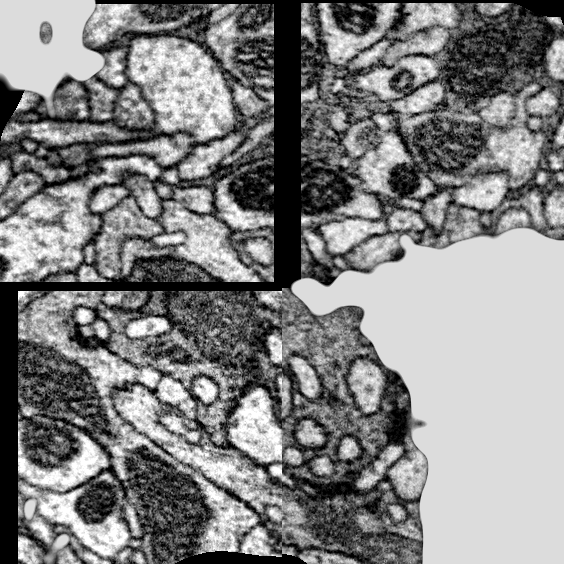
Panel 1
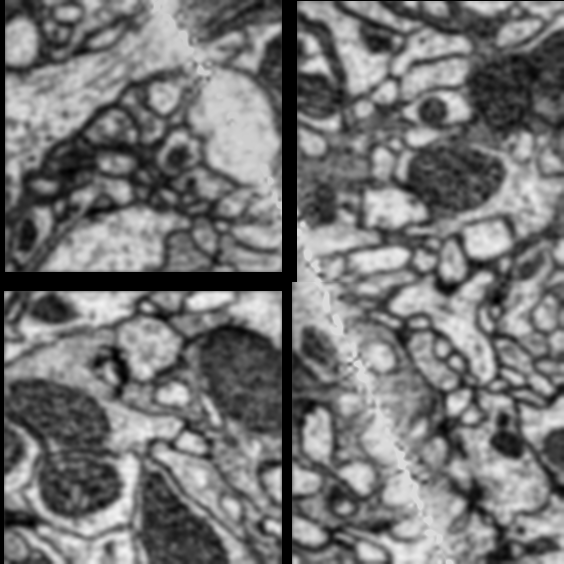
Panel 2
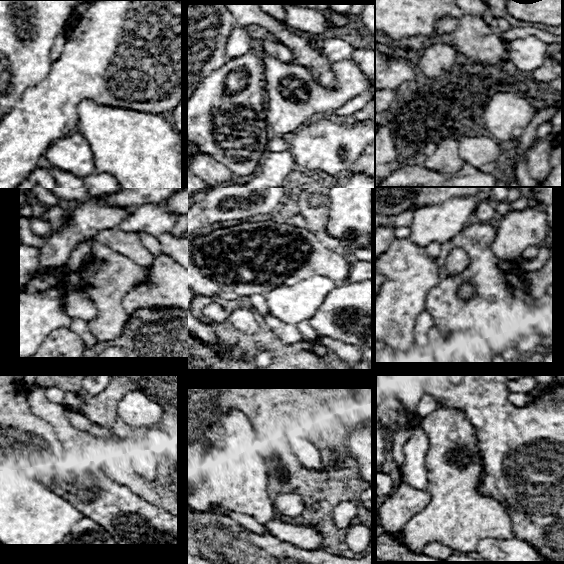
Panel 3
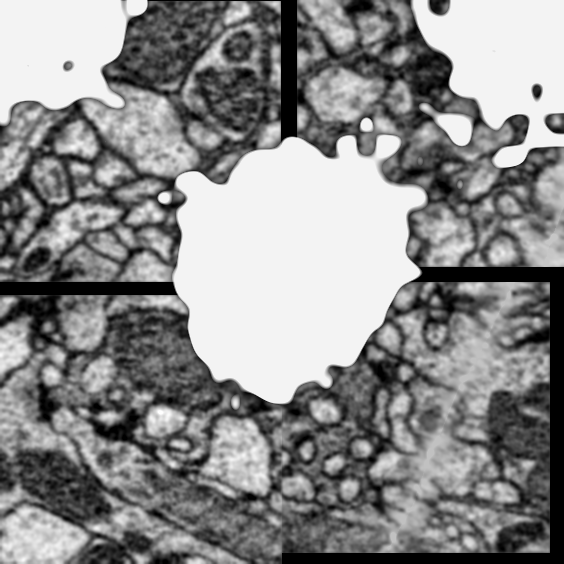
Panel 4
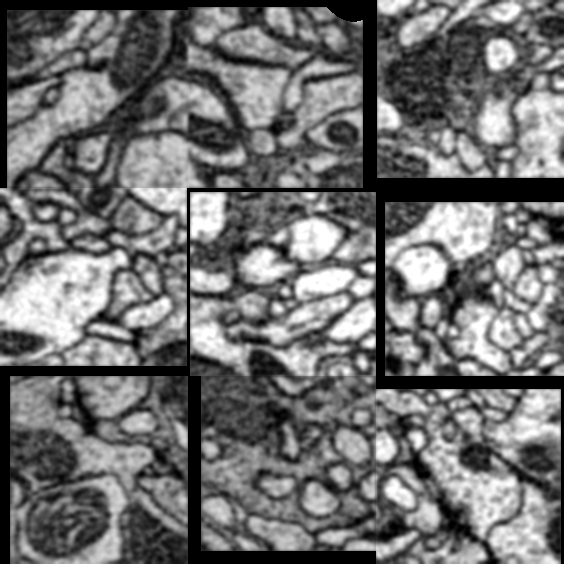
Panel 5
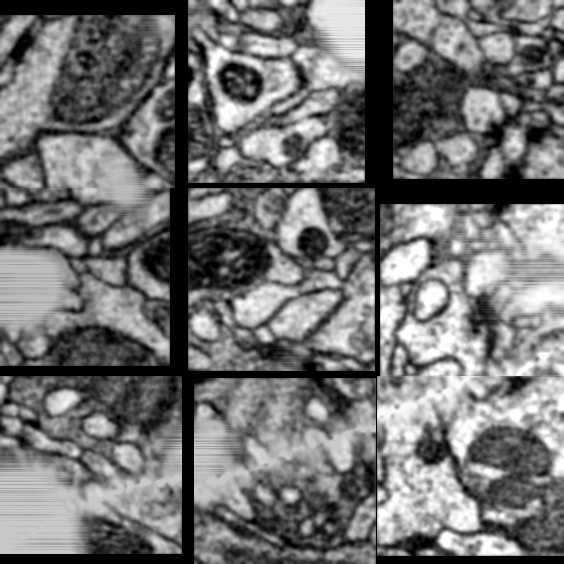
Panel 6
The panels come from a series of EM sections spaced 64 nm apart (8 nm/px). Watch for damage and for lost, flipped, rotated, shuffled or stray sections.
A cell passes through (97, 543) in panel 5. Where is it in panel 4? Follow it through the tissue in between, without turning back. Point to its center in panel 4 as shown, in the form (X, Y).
(40, 542)

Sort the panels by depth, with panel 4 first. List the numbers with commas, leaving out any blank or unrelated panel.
4, 3, 6, 1, 2, 5

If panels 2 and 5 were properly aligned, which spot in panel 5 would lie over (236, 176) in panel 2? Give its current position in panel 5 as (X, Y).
(162, 205)

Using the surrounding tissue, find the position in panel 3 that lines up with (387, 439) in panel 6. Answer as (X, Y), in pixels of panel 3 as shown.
(425, 448)

